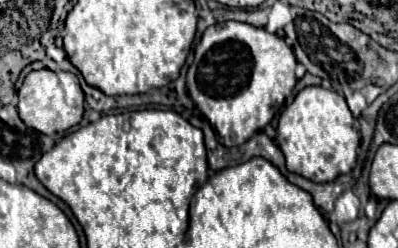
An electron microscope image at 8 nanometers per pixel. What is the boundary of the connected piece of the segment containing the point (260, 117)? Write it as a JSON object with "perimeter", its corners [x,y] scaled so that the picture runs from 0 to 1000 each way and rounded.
{"perimeter":[[[568,85],[513,125],[492,181],[467,343],[482,407],[548,536],[548,560],[583,593],[608,585],[683,488],[744,343],[739,278],[744,230],[714,157],[608,85]]]}

